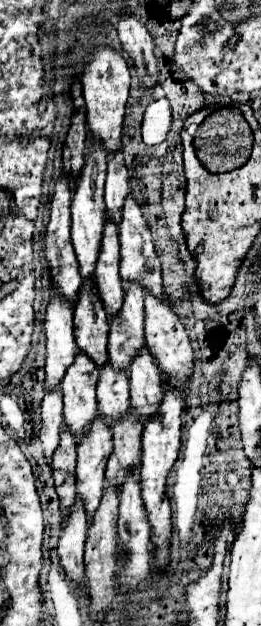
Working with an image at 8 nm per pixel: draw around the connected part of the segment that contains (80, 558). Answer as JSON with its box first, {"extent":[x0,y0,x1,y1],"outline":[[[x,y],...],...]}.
{"extent":[58,500,86,586],"outline":[[[78,500],[72,506],[70,516],[64,520],[64,528],[58,542],[58,556],[60,566],[66,572],[66,576],[76,582],[78,586],[86,584],[84,578],[84,544],[86,544],[86,512],[84,504]]]}

